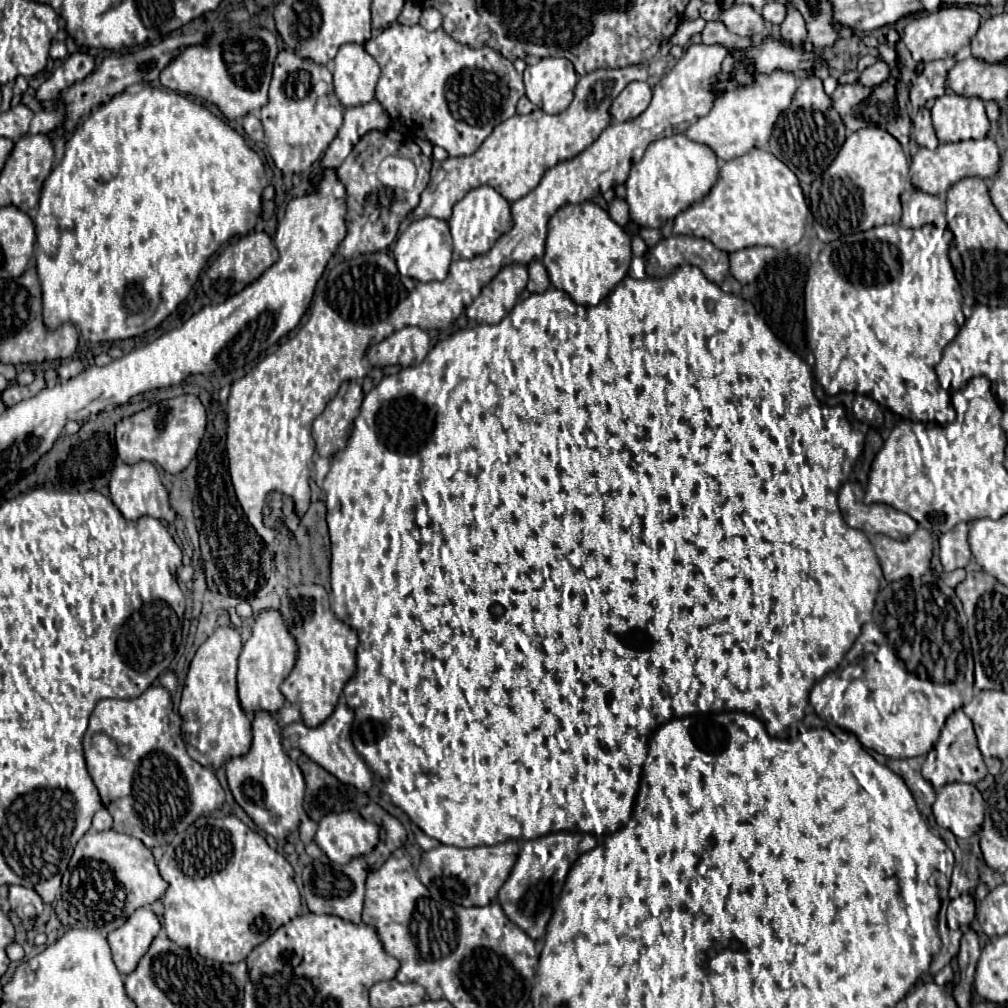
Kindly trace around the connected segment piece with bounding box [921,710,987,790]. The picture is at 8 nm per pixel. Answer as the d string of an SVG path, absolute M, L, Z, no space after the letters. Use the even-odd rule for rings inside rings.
M955 710L947 718L947 722L941 730L939 742L925 757L921 774L923 774L925 780L929 780L933 784L935 790L941 790L945 784L949 784L953 780L955 782L979 782L987 776L987 766L983 762L983 756L979 752L979 748L977 748L973 724L969 722L969 718L965 716L963 710ZM973 764L975 764L975 770L973 770Z

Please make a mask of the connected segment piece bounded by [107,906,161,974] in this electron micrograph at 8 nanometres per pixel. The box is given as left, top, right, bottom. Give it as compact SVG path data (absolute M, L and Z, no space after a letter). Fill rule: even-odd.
M149 906L133 912L133 916L117 930L109 932L107 942L113 952L113 962L121 974L131 974L141 956L149 950L161 924Z

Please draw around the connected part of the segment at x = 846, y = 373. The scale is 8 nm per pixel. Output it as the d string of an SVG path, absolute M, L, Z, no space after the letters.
M809 210L803 238L786 250L801 260L810 260L805 284L805 324L807 342L815 354L815 380L831 396L837 392L857 392L911 422L953 422L956 418L950 406L953 392L941 388L935 376L943 348L965 322L961 312L963 296L948 254L953 238L948 226L944 229L925 224L923 228L909 230L899 224L883 224L833 242L821 242L815 228L811 228L810 214Z

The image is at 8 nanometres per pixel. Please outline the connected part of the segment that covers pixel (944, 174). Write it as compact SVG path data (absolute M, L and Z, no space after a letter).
M991 138L983 140L965 140L965 142L955 142L955 144L939 144L937 150L925 150L919 148L917 154L911 158L911 184L927 194L933 196L945 196L947 190L957 184L963 178L983 178L983 180L993 180L1001 164L1001 154L997 144Z

